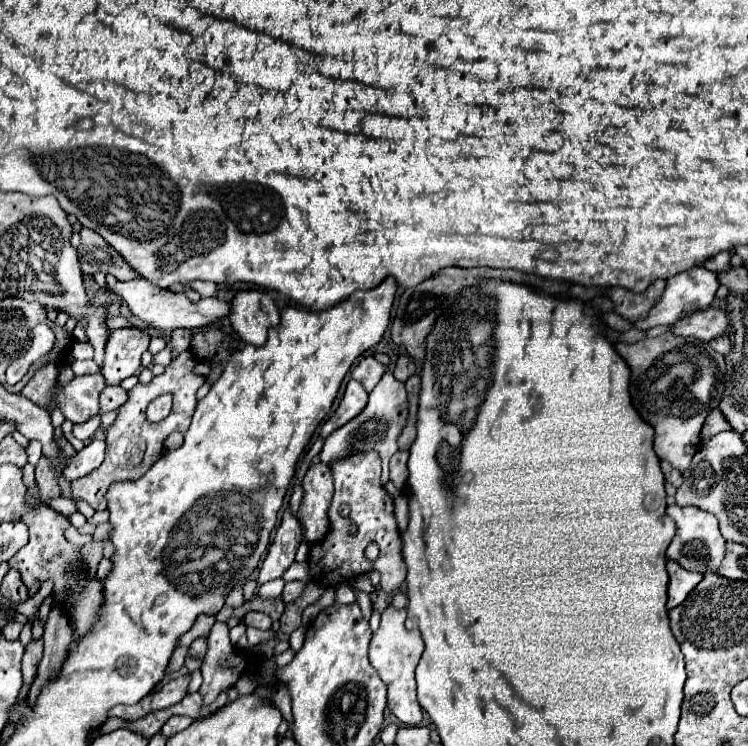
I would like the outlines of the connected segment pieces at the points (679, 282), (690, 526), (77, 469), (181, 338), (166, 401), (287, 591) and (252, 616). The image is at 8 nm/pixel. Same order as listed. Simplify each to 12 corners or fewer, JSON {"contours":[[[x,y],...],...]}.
{"contours":[[[704,267],[666,279],[666,291],[636,323],[638,329],[674,325],[708,309],[718,277]],[[670,505],[676,537],[666,555],[716,573],[726,555],[714,515]],[[94,439],[72,457],[64,477],[72,481],[94,471],[106,443]],[[192,331],[170,333],[170,347],[176,353],[190,347]],[[172,393],[148,405],[148,421],[162,421],[172,407]],[[304,581],[284,585],[282,601],[288,605],[304,593]],[[260,611],[246,613],[246,625],[270,629],[272,619]]]}

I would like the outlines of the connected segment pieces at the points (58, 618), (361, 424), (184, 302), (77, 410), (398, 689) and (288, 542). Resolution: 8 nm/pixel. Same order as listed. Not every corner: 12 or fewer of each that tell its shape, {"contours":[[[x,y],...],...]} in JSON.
{"contours":[[[60,609],[44,625],[44,657],[28,693],[36,703],[40,687],[54,679],[74,641]],[[386,373],[366,409],[326,437],[320,459],[378,451],[382,483],[406,423],[404,383]],[[120,281],[108,289],[146,325],[198,329],[228,315],[216,297],[184,293]],[[100,373],[56,387],[50,409],[84,423],[98,413],[106,383]],[[388,605],[370,641],[370,663],[388,687],[388,709],[420,725],[414,669],[424,651]],[[284,511],[258,585],[282,577],[302,541],[300,521]]]}

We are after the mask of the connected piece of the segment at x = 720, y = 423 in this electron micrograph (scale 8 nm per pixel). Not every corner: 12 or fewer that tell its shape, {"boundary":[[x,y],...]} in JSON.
{"boundary":[[712,409],[706,417],[700,437],[710,439],[728,431],[730,423],[720,409]]}

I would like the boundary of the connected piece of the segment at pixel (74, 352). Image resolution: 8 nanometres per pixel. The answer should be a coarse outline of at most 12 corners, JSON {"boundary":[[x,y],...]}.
{"boundary":[[76,342],[71,355],[77,360],[92,359],[93,347],[88,342]]}

